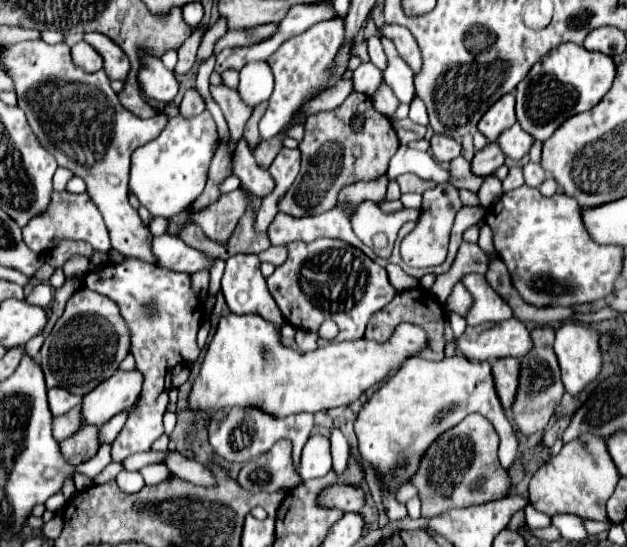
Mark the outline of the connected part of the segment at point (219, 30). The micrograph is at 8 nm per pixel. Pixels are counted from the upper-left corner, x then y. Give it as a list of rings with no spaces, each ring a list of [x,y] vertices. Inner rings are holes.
[[[218,17],[218,21],[216,21],[214,25],[208,27],[208,31],[206,31],[204,39],[202,39],[202,45],[200,45],[200,49],[198,49],[196,63],[200,63],[202,59],[206,59],[206,57],[212,53],[214,43],[216,43],[216,41],[226,33],[226,31],[228,31],[228,29],[226,29],[226,21],[222,21],[222,17]]]

